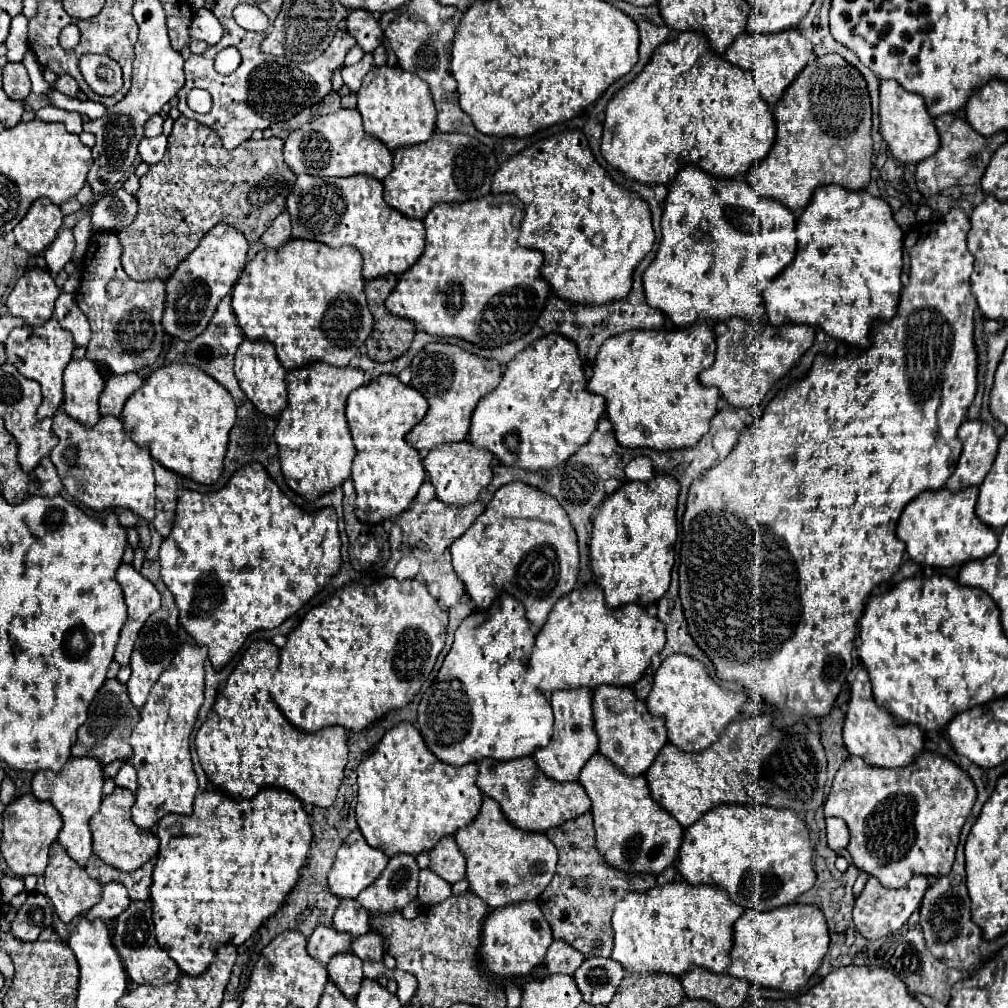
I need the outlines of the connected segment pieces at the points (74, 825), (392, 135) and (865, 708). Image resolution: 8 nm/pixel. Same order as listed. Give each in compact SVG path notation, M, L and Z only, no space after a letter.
M75 757L69 759L63 767L61 773L51 773L51 771L37 771L33 777L33 795L39 801L49 801L63 817L63 829L59 833L59 843L65 847L65 851L75 859L81 867L87 865L89 857L93 855L91 851L91 829L89 829L89 819L93 813L99 811L99 805L103 801L103 773L101 765L97 759L89 757Z
M375 67L369 71L357 91L357 111L363 117L367 135L379 139L391 151L397 147L425 143L435 131L435 105L429 85L401 67Z
M865 667L855 669L855 679L851 683L849 709L847 709L845 725L843 725L843 741L849 755L857 755L865 759L865 763L869 763L871 767L883 767L883 769L907 767L923 751L921 729L917 729L917 725L903 725L903 727L895 725L891 715L875 703L873 693L871 693L871 681L867 677Z

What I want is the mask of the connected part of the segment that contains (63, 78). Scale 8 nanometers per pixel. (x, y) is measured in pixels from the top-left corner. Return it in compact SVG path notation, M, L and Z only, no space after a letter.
M65 73L57 77L57 81L55 81L55 89L59 89L61 93L65 93L65 95L69 95L69 97L75 97L75 95L79 93L79 87L77 87L75 79L73 79L71 75L65 75Z

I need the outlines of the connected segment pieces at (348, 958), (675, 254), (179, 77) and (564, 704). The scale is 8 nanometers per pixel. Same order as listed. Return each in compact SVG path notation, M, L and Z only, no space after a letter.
M353 951L335 955L329 961L327 971L329 971L329 981L335 983L347 999L355 999L355 995L361 987L361 981L363 981L361 959Z
M685 167L669 185L661 221L663 239L653 263L643 273L645 297L651 307L663 311L677 327L697 321L727 321L731 317L757 319L767 314L765 287L779 275L797 253L795 215L775 199L761 197L749 183L735 179L717 179L697 167Z
M133 11L133 17L137 25L141 27L139 43L135 49L135 61L133 61L133 79L131 89L127 95L113 107L107 107L107 115L83 123L83 131L89 131L97 137L93 151L93 167L89 169L89 185L93 195L101 195L105 191L111 191L117 183L123 181L125 173L133 165L137 157L137 145L143 139L143 125L149 117L157 115L165 103L169 103L177 91L185 85L183 75L183 57L179 51L175 51L169 43L167 35L145 35L145 15L137 17L137 11Z
M577 689L577 691L553 691L551 707L555 713L555 727L553 739L547 747L537 749L533 759L539 763L537 767L553 781L569 783L579 779L579 771L583 769L585 761L597 753L597 735L593 731L593 707L591 707L591 689Z

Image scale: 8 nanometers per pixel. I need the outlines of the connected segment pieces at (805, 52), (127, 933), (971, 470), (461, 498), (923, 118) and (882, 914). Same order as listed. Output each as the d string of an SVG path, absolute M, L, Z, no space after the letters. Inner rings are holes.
M789 29L775 35L751 35L741 33L733 45L725 51L725 59L741 69L755 73L755 83L761 91L761 97L767 105L775 105L783 91L793 83L793 79L803 71L803 67L809 61L809 55L813 53L813 47L809 39L805 39L797 29Z
M149 901L131 903L129 909L123 911L117 917L115 933L113 933L113 947L117 949L127 975L139 985L165 985L165 983L175 981L181 973L177 963L155 941L153 919L151 919L151 903Z
M965 421L959 429L959 439L963 443L963 451L947 481L949 491L961 491L973 485L979 487L993 465L999 445L999 437L993 427L983 421Z
M469 441L443 443L429 451L429 455L423 459L423 467L429 475L429 481L435 487L435 497L447 505L463 507L477 501L479 493L491 483L491 477L493 477L491 459L493 459L493 453L477 449Z
M881 79L879 87L879 133L887 143L893 157L901 163L919 163L937 151L939 135L933 125L931 115L925 111L925 101L921 95L905 91L893 79Z
M915 875L901 889L885 889L875 877L869 877L867 883L865 883L865 889L863 889L861 897L855 901L855 909L853 909L853 921L855 921L857 931L869 941L891 935L893 931L897 931L901 925L907 923L907 919L911 917L911 913L915 909L919 909L921 901L923 901L923 895L927 891L927 885L929 885L927 877Z

